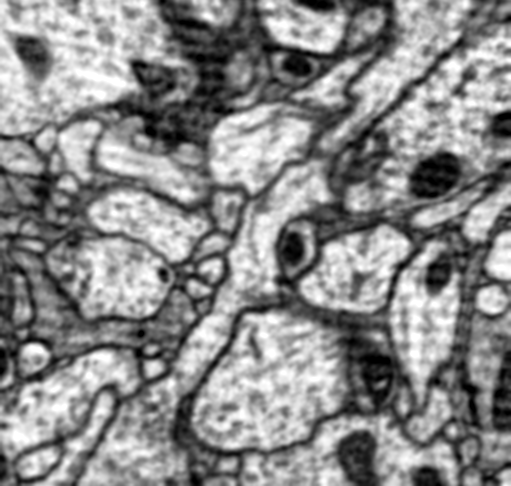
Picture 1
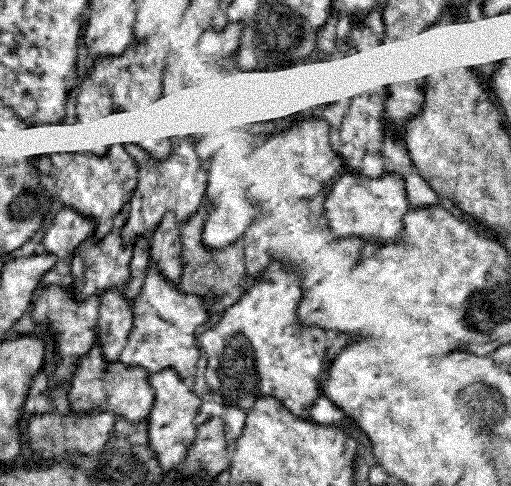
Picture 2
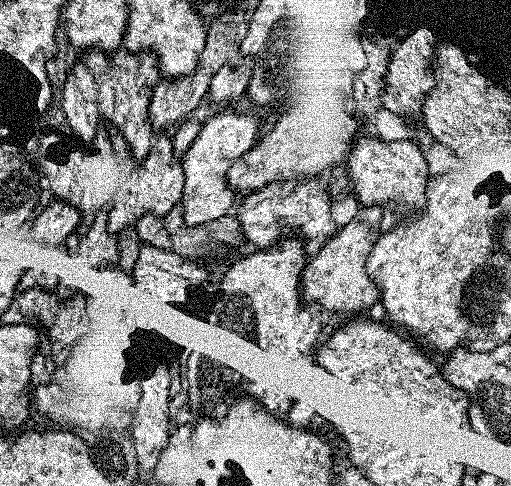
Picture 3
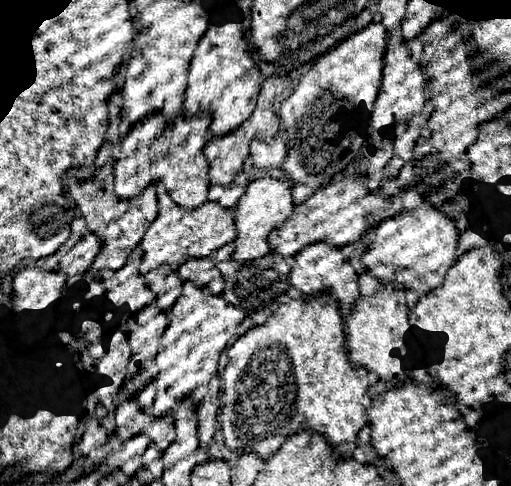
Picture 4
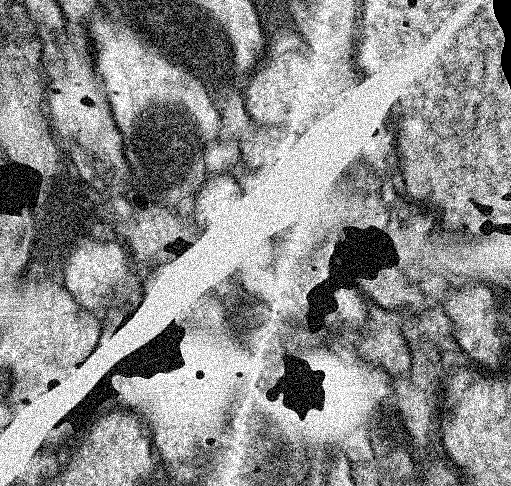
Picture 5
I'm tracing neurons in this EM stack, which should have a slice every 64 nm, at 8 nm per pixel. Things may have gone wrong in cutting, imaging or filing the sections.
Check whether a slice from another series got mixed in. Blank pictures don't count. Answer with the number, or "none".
1

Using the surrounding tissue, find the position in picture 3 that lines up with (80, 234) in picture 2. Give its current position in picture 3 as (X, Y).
(73, 217)

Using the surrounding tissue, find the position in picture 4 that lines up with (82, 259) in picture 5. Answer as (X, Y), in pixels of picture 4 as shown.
(429, 235)

